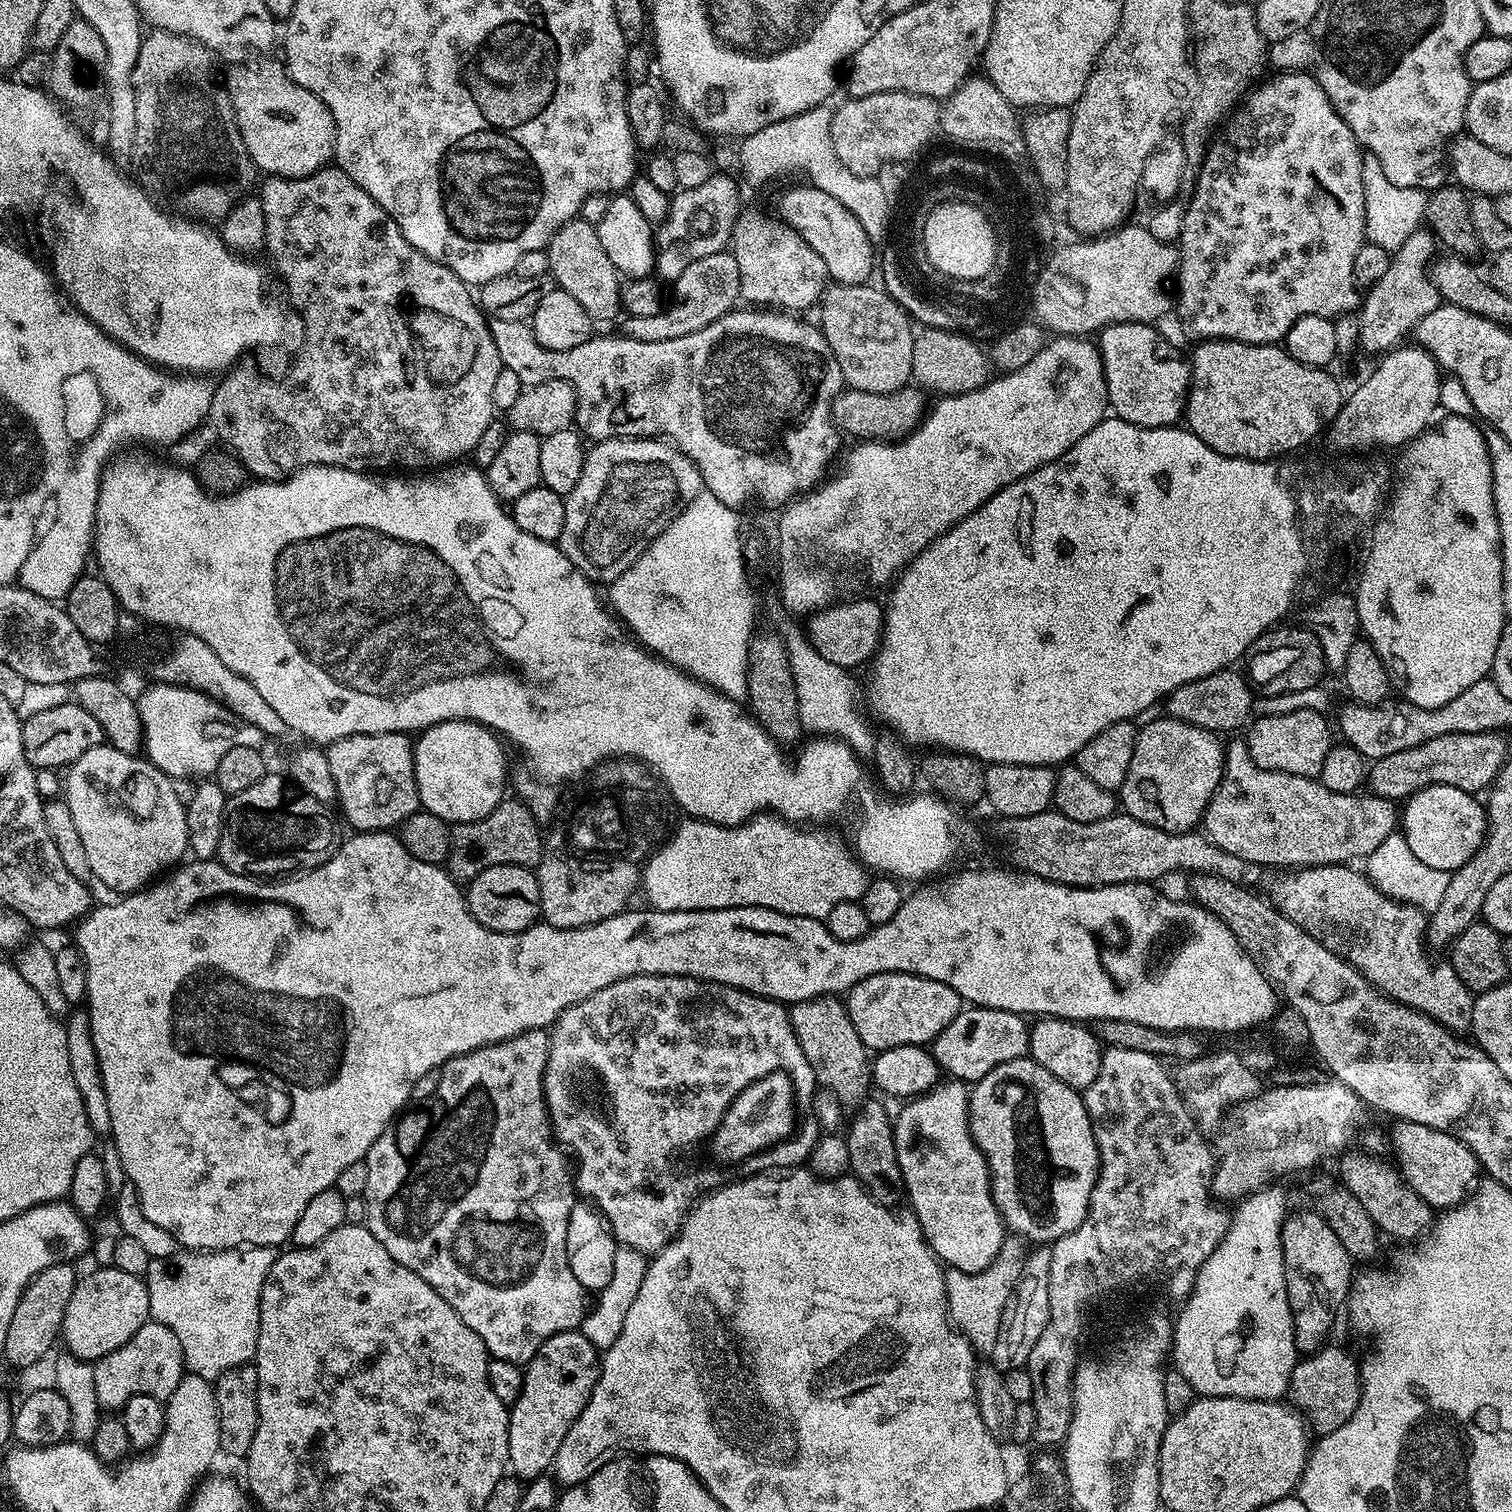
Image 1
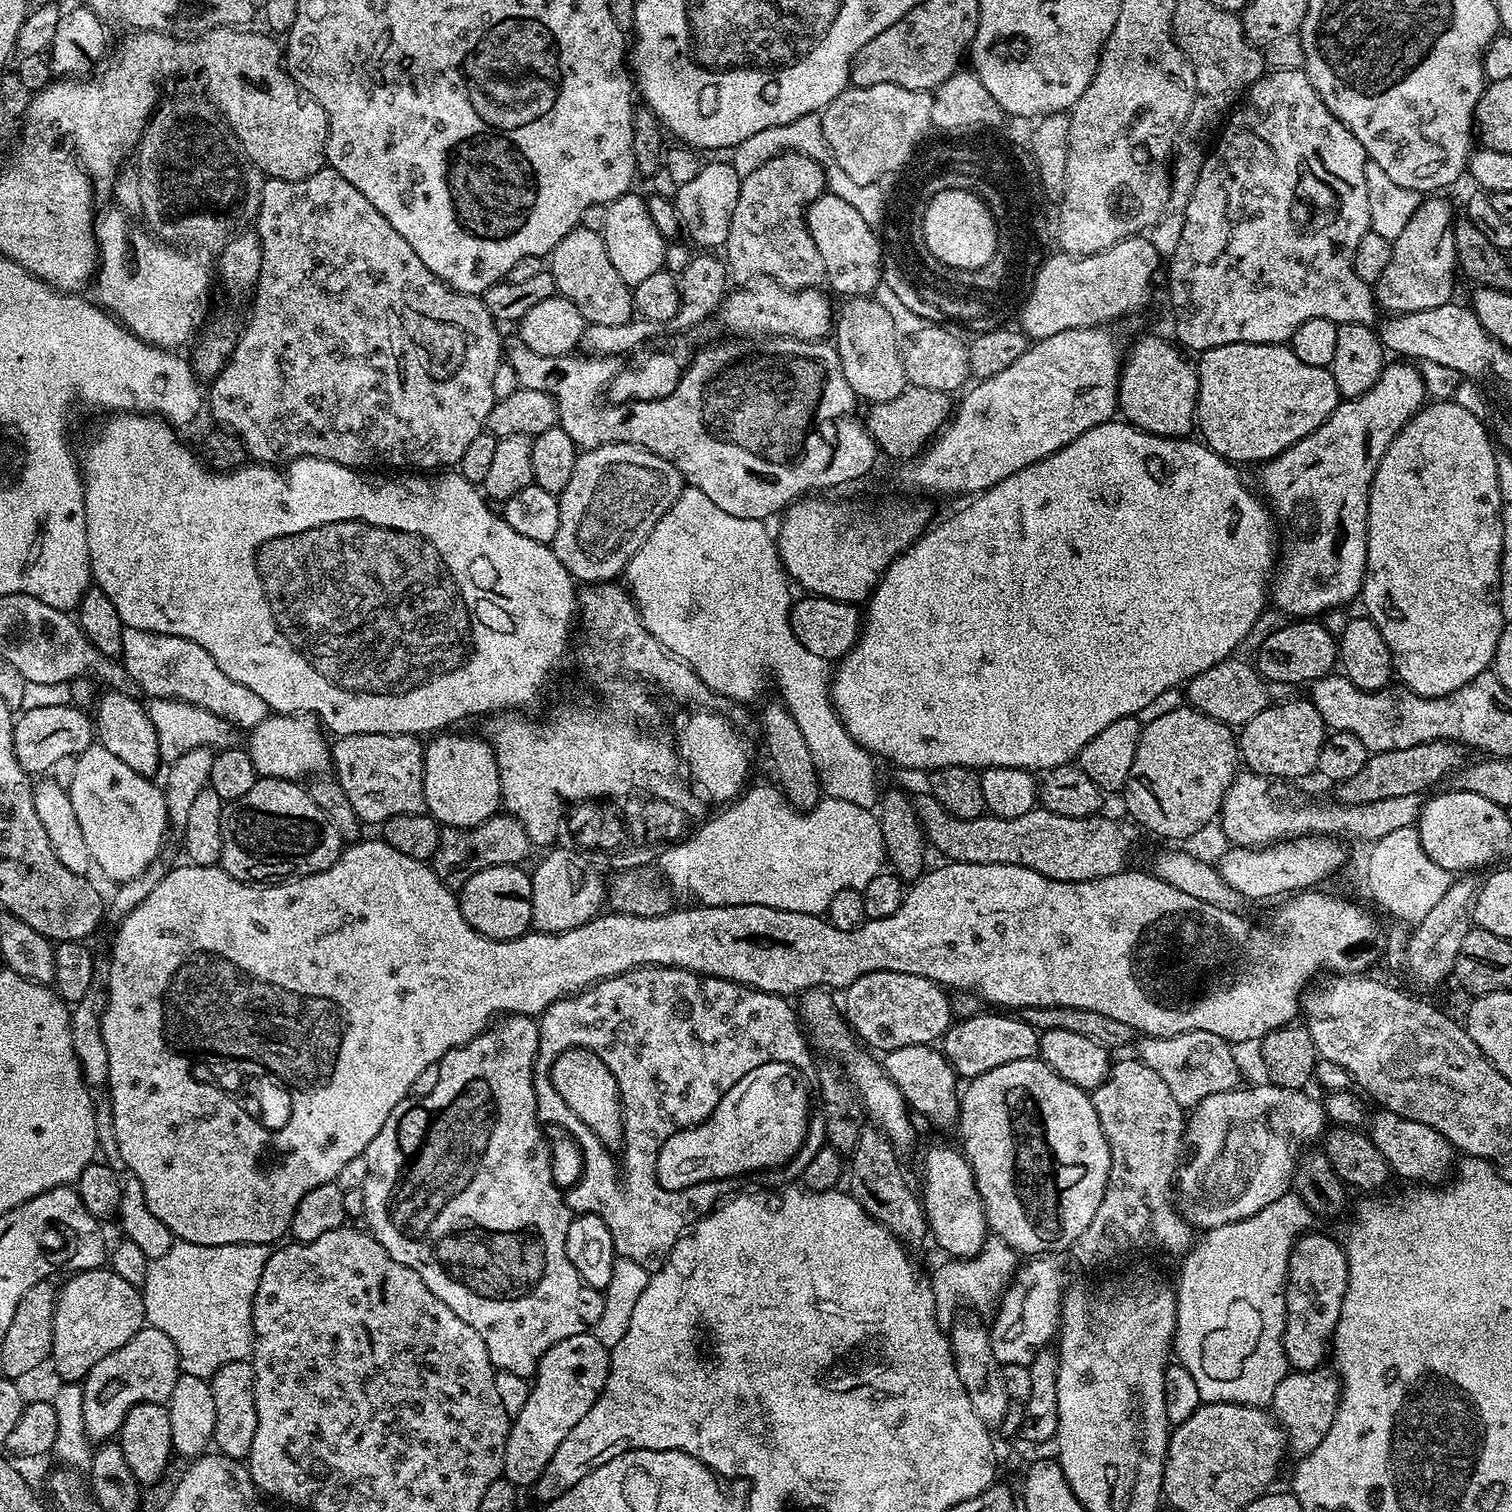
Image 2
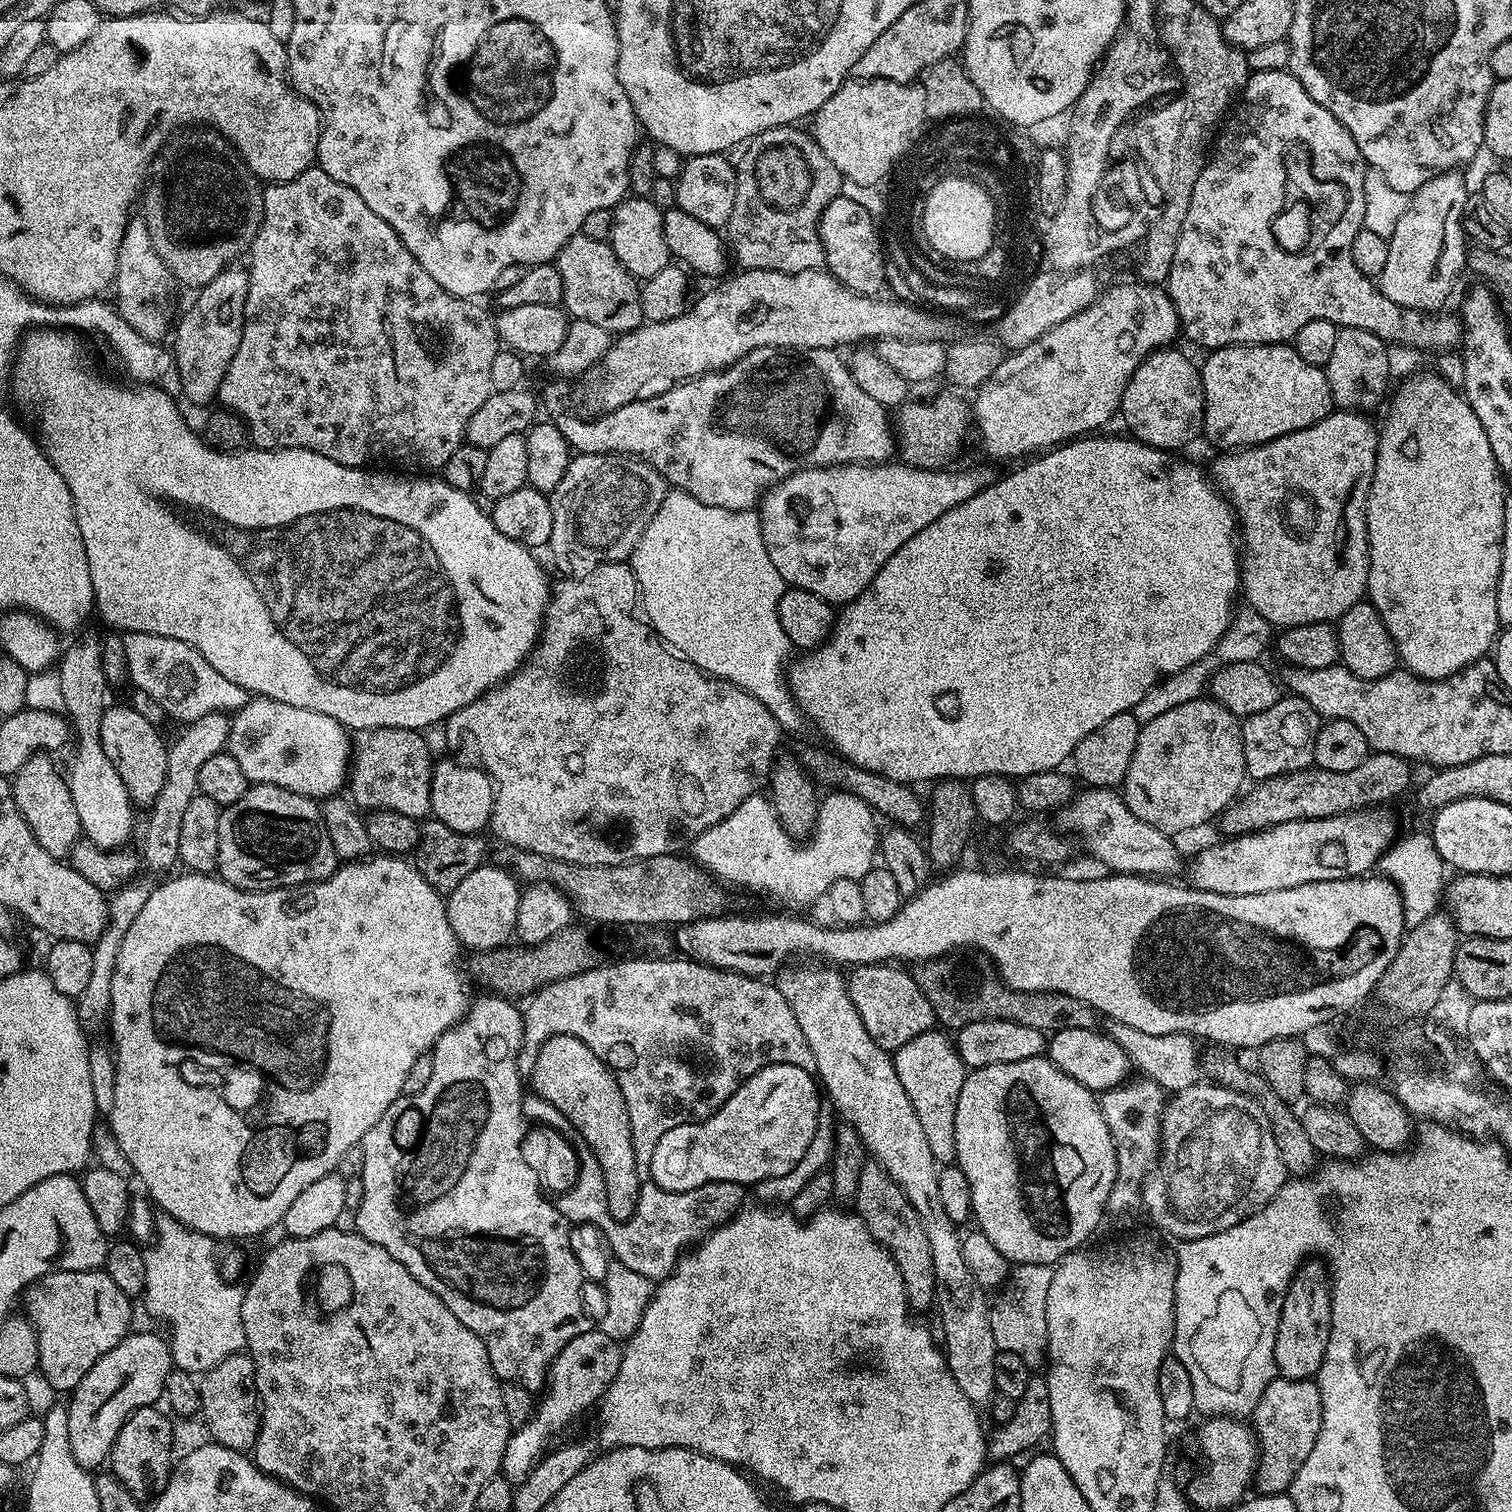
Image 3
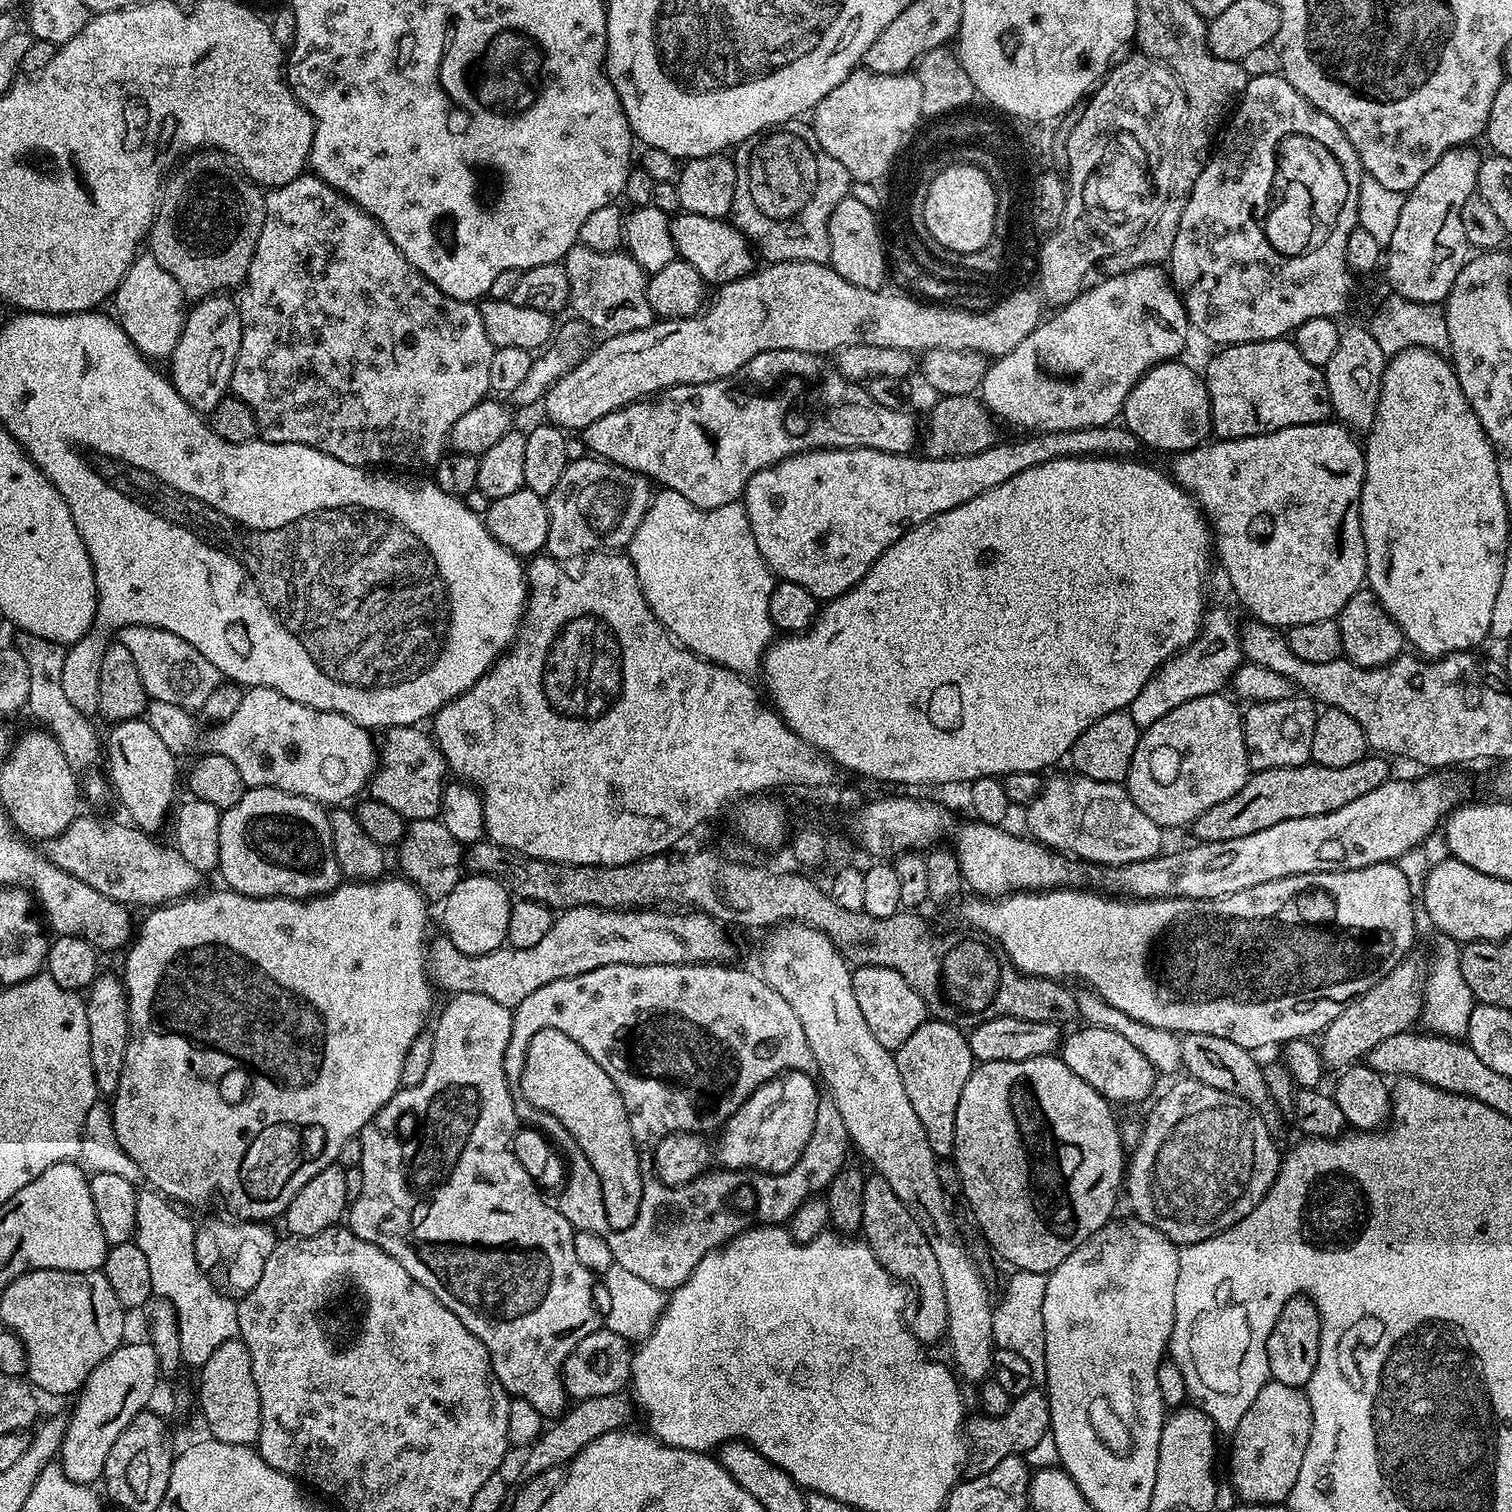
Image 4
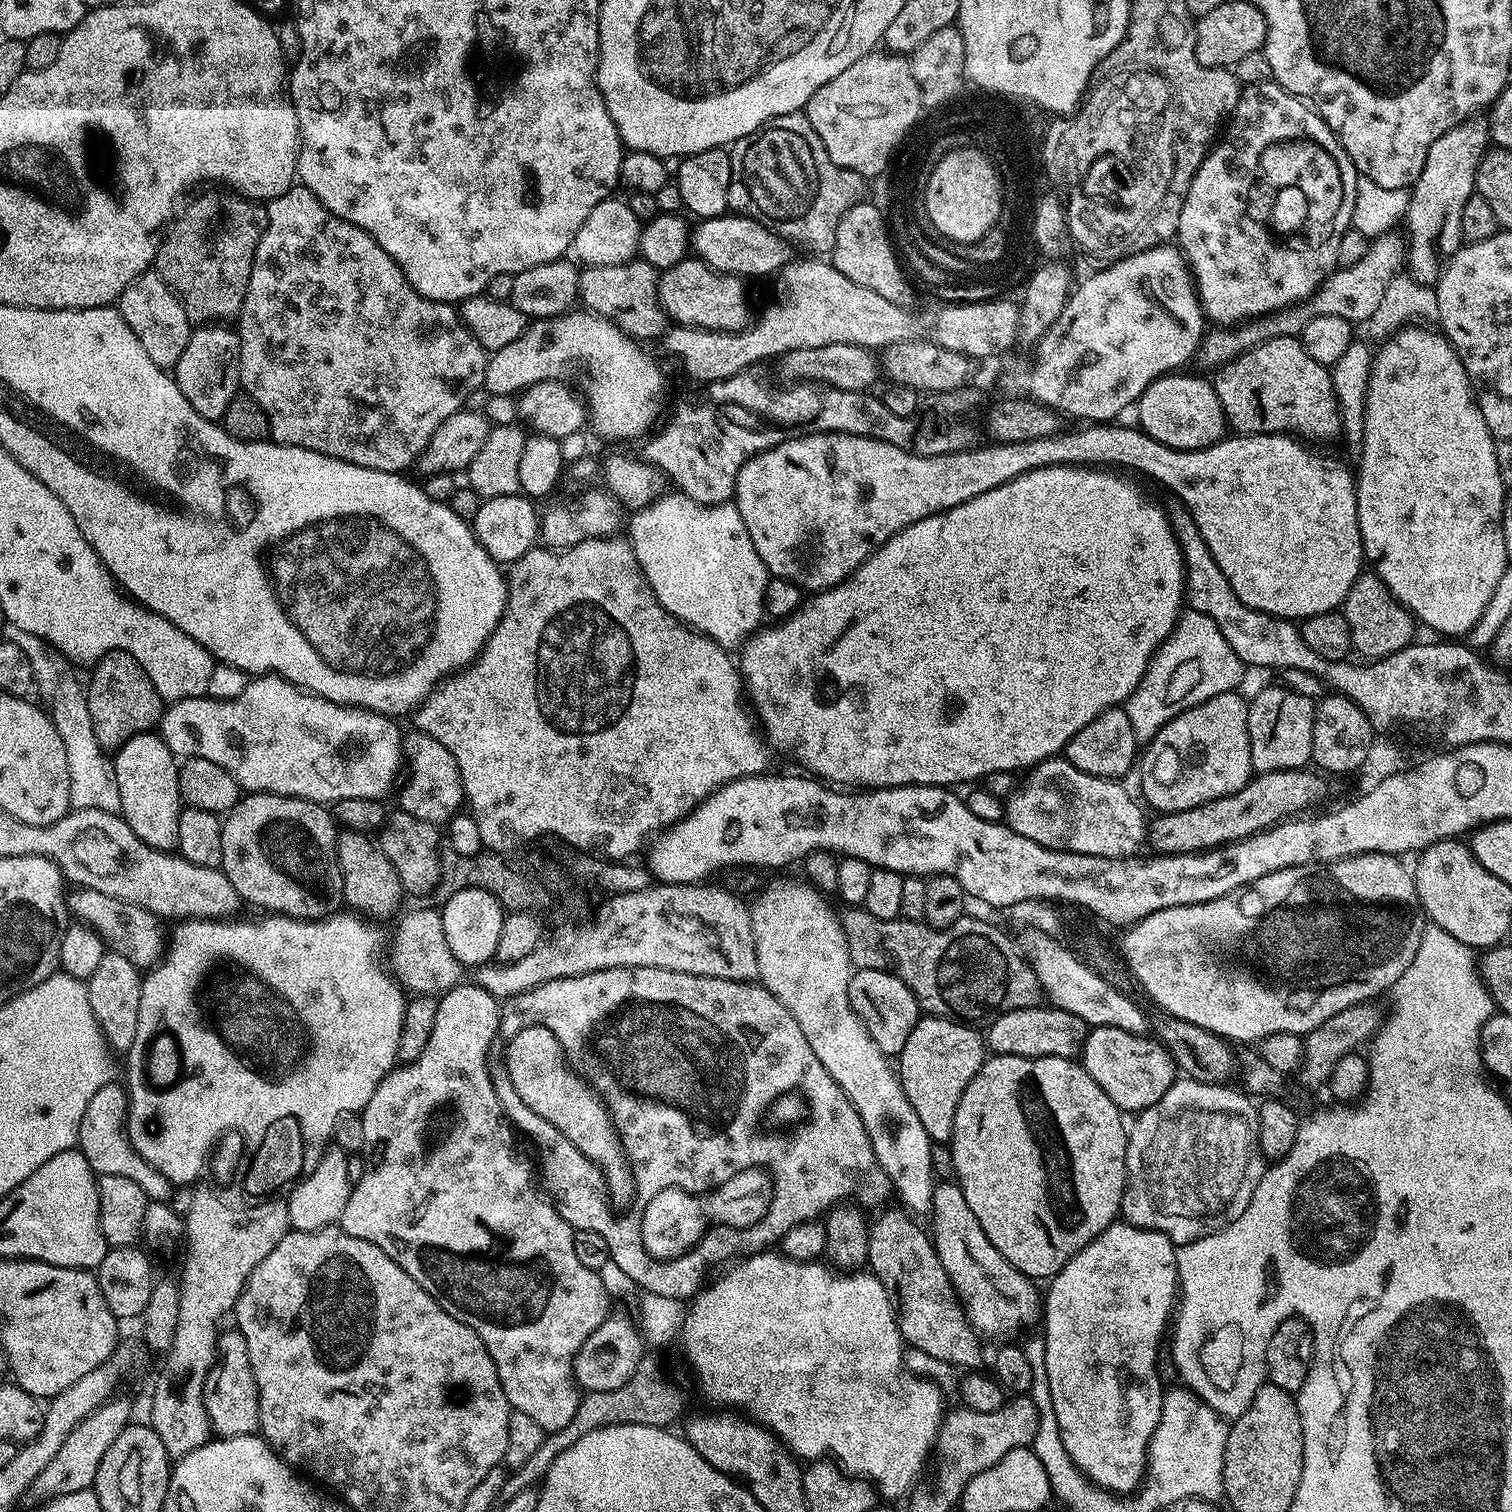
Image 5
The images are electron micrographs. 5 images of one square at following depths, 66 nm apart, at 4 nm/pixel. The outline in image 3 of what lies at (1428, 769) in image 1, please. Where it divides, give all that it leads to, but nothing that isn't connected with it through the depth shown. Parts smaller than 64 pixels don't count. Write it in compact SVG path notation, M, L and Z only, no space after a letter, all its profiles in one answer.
M1369 751L1368 757L1354 766L1354 770L1322 770L1313 766L1261 780L1253 783L1252 789L1249 787L1220 813L1218 825L1229 837L1243 836L1273 828L1282 822L1321 820L1382 806L1386 800L1392 800L1407 790L1412 780L1412 768L1413 765L1398 754Z

